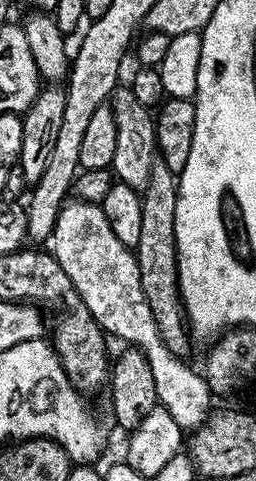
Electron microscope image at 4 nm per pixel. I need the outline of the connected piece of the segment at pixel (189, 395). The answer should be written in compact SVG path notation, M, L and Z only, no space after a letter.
M77 199L67 200L54 224L48 242L54 258L64 267L64 275L78 292L78 298L102 332L111 338L119 337L127 346L139 349L148 359L152 380L156 382L156 395L161 408L176 419L183 431L193 431L206 422L212 412L212 394L205 376L190 365L185 365L181 356L168 351L156 327L152 307L144 295L140 283L140 267L135 250L130 249L108 227L101 205L93 205Z

